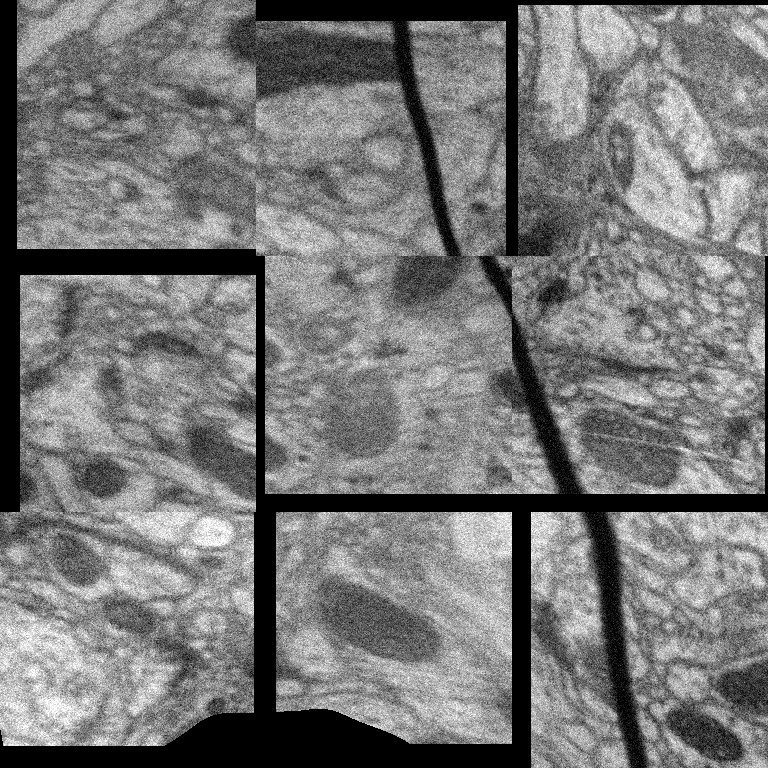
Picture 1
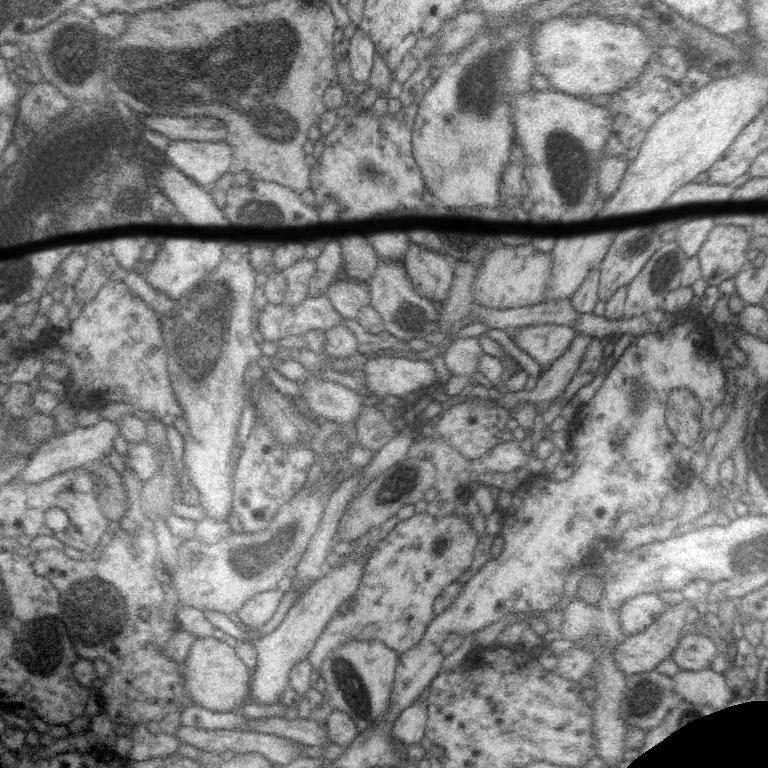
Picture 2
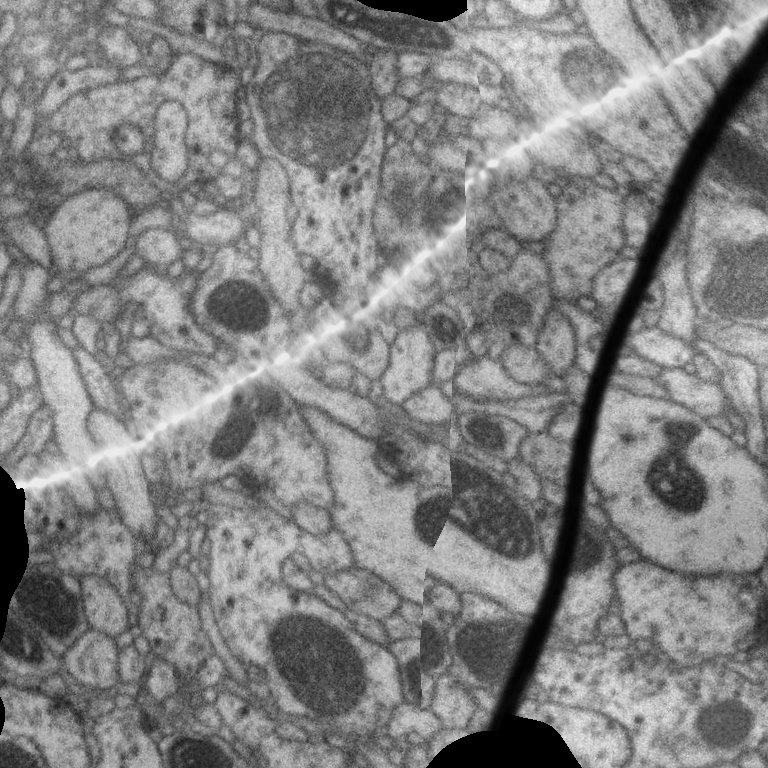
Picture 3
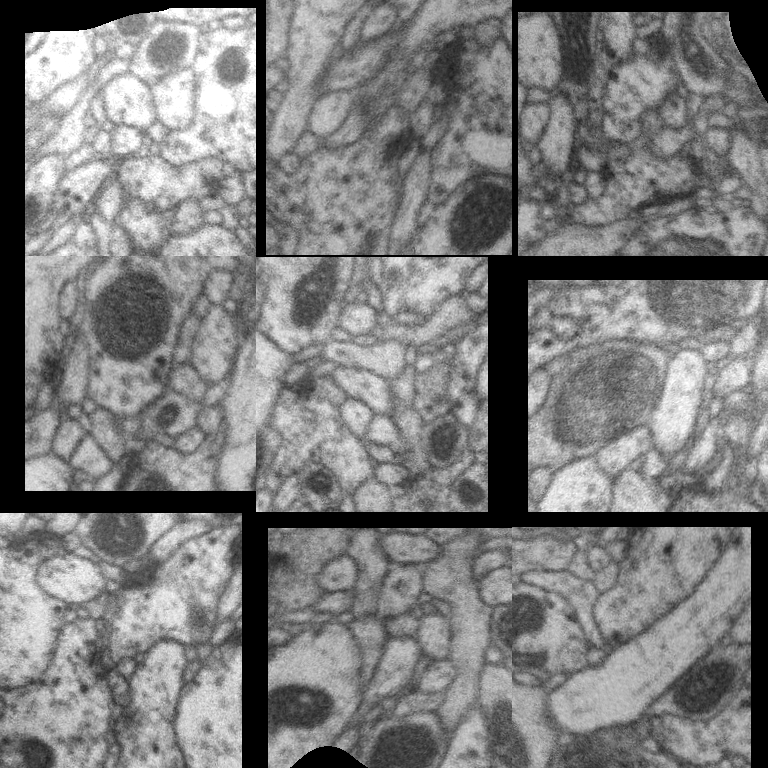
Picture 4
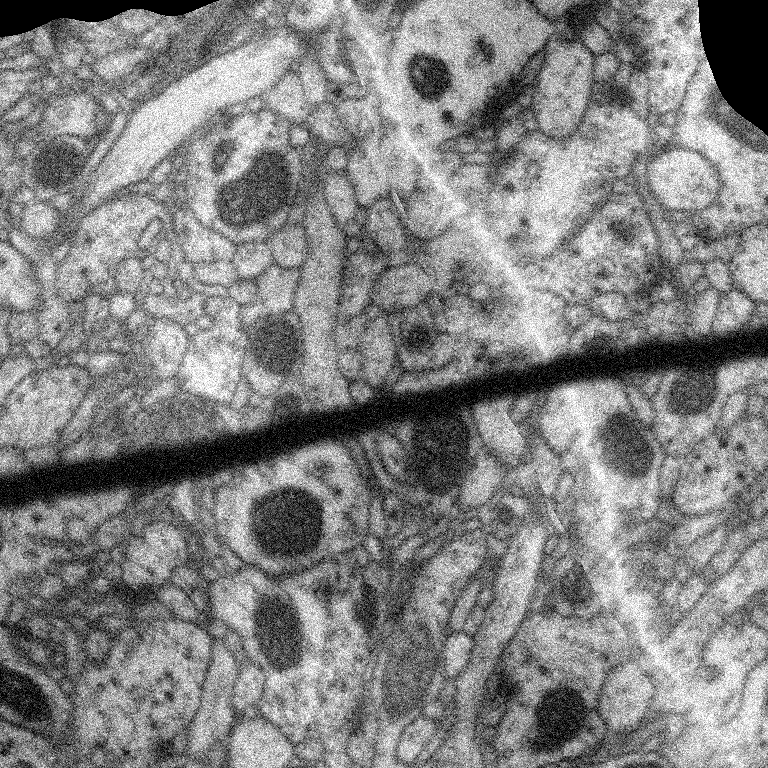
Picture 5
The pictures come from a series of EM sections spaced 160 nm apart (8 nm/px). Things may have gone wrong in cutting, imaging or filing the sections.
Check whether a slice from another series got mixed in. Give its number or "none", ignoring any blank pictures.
1

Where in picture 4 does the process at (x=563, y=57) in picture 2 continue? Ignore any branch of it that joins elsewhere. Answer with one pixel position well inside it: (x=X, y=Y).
(x=150, y=760)

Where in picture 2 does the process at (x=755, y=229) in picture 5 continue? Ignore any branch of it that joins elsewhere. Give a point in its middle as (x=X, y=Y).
(x=724, y=251)

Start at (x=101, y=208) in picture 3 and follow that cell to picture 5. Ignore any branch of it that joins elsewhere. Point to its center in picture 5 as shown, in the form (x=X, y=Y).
(x=257, y=747)

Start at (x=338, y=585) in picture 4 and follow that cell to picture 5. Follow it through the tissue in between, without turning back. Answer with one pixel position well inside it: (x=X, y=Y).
(x=424, y=216)

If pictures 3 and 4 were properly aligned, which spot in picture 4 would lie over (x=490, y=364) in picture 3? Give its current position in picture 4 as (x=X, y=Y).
(x=374, y=479)

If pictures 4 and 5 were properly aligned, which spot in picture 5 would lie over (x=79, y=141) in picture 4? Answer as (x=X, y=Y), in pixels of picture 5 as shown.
(x=695, y=560)

